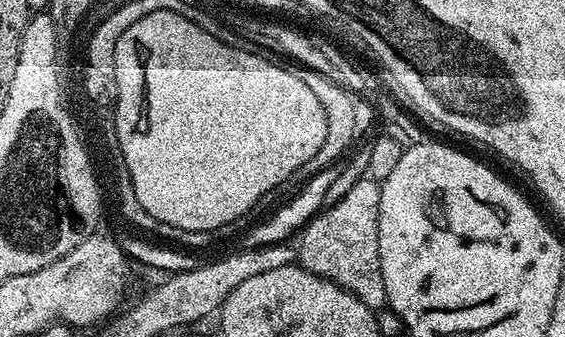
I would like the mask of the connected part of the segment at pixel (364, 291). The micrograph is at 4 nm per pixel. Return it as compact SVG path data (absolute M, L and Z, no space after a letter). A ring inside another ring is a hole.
M361 178L334 205L322 211L301 229L302 245L296 248L301 267L325 280L336 282L348 290L364 306L375 310L387 307L384 290L384 274L380 274L380 242L378 241L378 219L380 218L381 183Z

